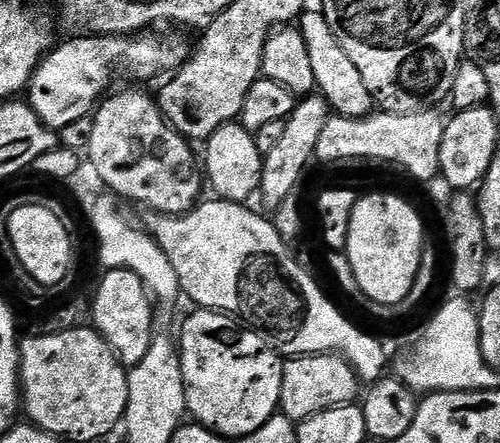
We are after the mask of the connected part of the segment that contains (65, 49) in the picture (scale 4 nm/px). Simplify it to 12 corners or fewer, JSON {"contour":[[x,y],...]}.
{"contour":[[77,34],[33,72],[27,103],[60,130],[90,115],[117,72],[189,59],[181,36]]}

